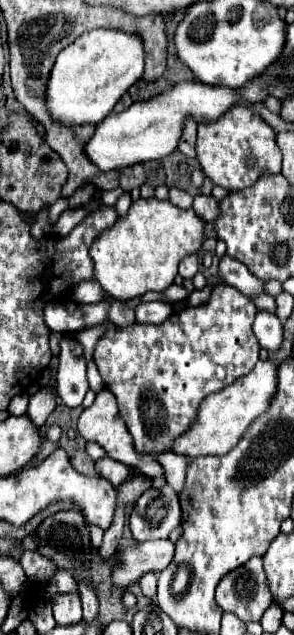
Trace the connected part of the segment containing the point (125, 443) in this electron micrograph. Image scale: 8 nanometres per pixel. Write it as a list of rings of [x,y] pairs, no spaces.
[[[107,388],[99,390],[95,402],[81,412],[79,422],[77,422],[77,430],[79,430],[79,434],[81,434],[85,440],[93,440],[93,442],[101,444],[101,446],[107,450],[107,456],[109,456],[109,458],[119,460],[119,462],[123,462],[123,464],[127,464],[127,466],[135,466],[135,468],[139,468],[143,474],[157,476],[157,468],[159,468],[161,464],[157,464],[157,462],[155,462],[153,458],[149,458],[149,456],[141,458],[141,456],[133,450],[133,442],[131,442],[131,438],[129,438],[129,432],[127,432],[127,428],[125,428],[123,418],[119,416],[117,402],[115,402],[113,394],[111,394]]]

